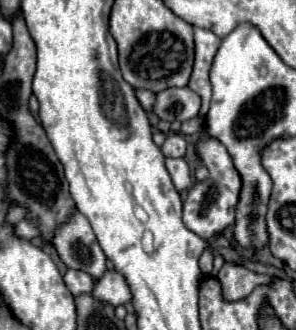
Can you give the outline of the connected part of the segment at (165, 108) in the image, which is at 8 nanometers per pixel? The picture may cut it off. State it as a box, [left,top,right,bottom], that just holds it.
[151,86,201,122]

